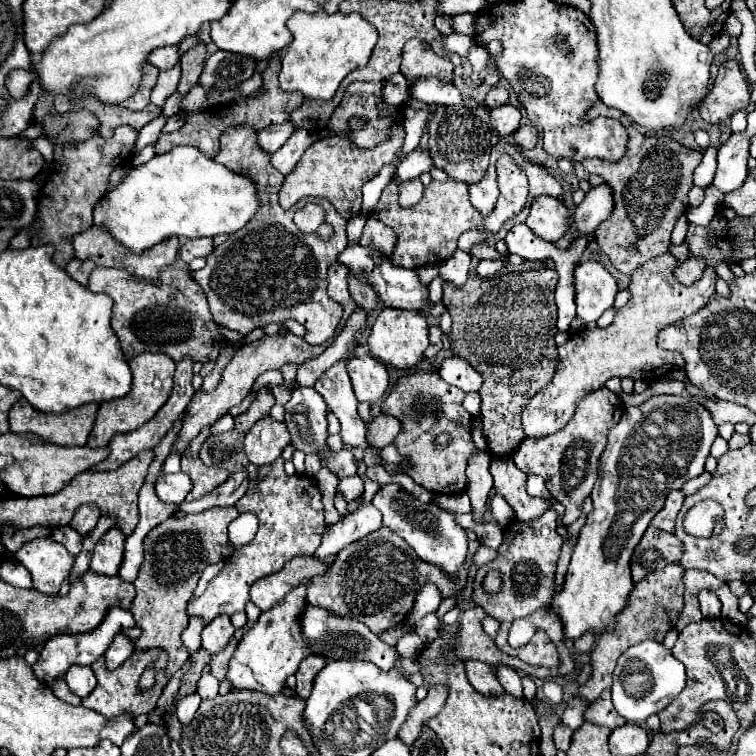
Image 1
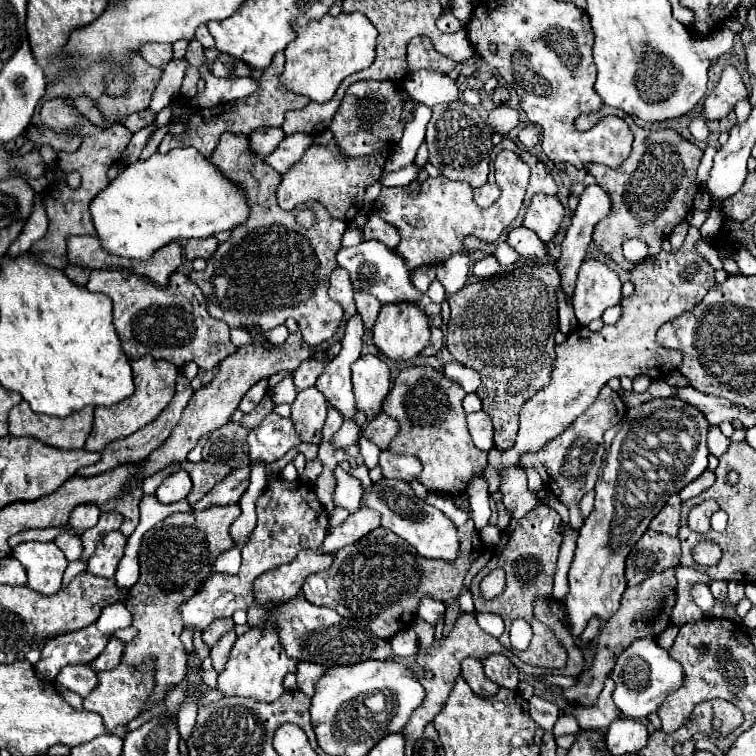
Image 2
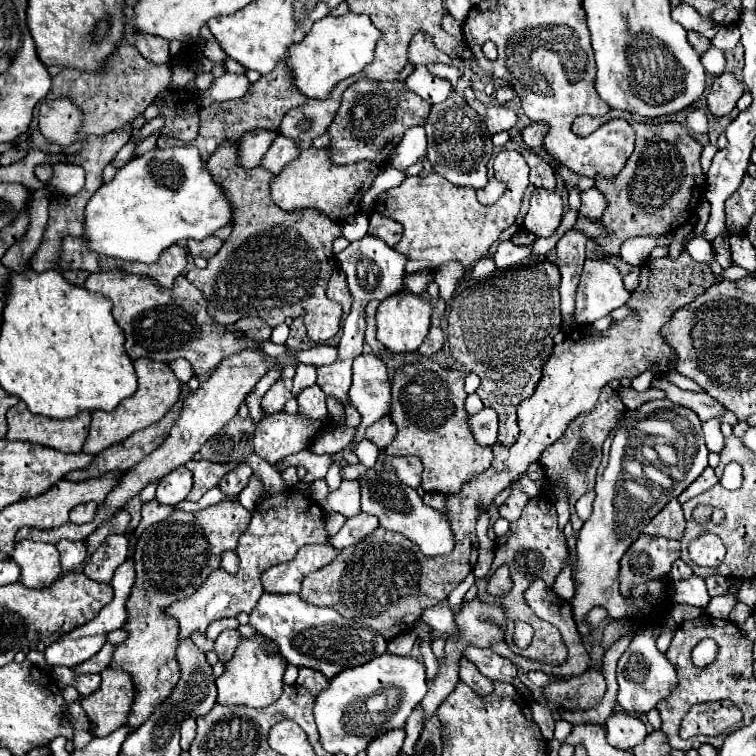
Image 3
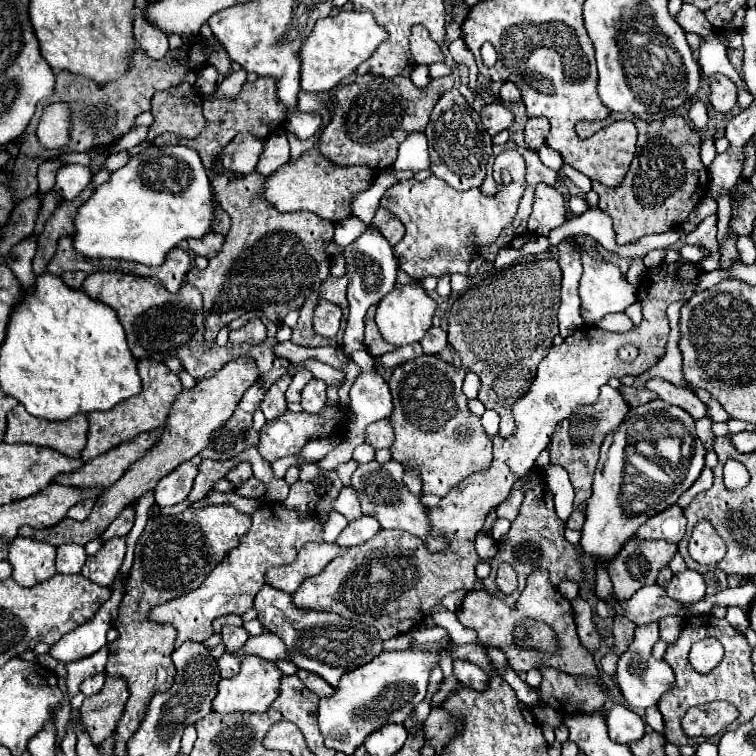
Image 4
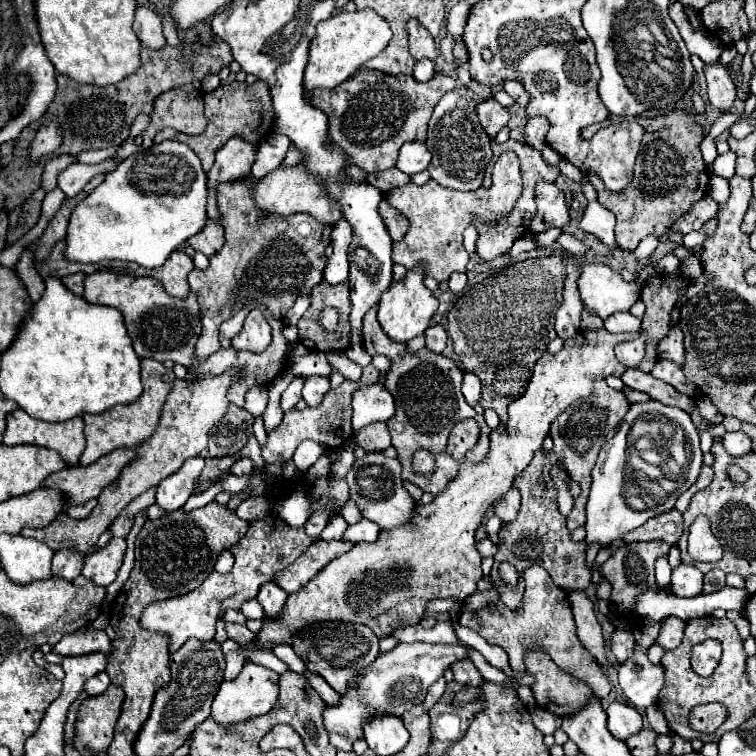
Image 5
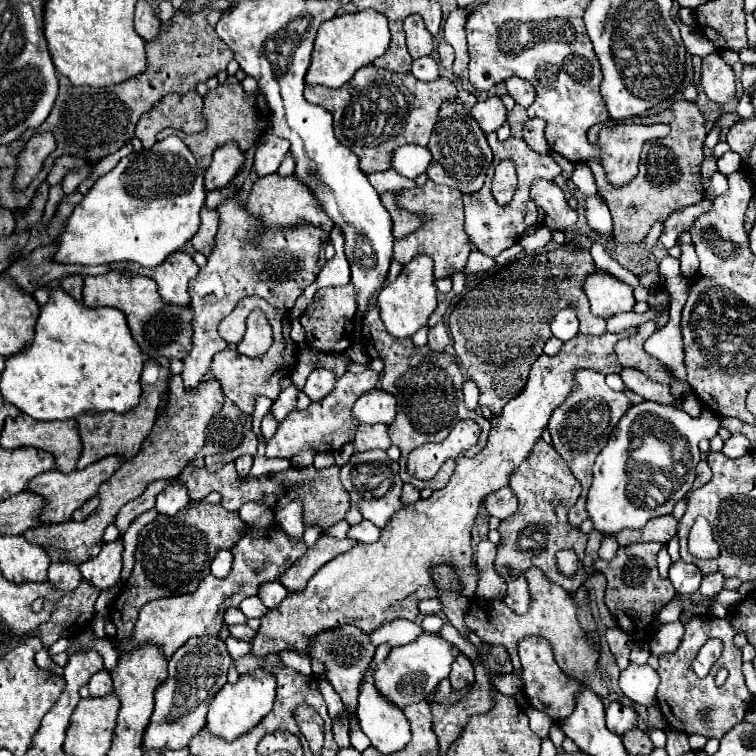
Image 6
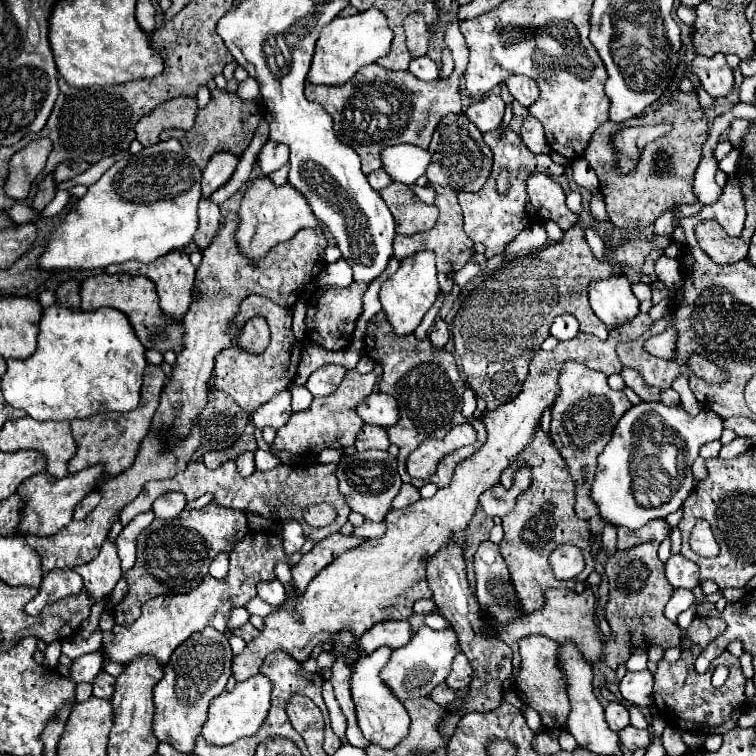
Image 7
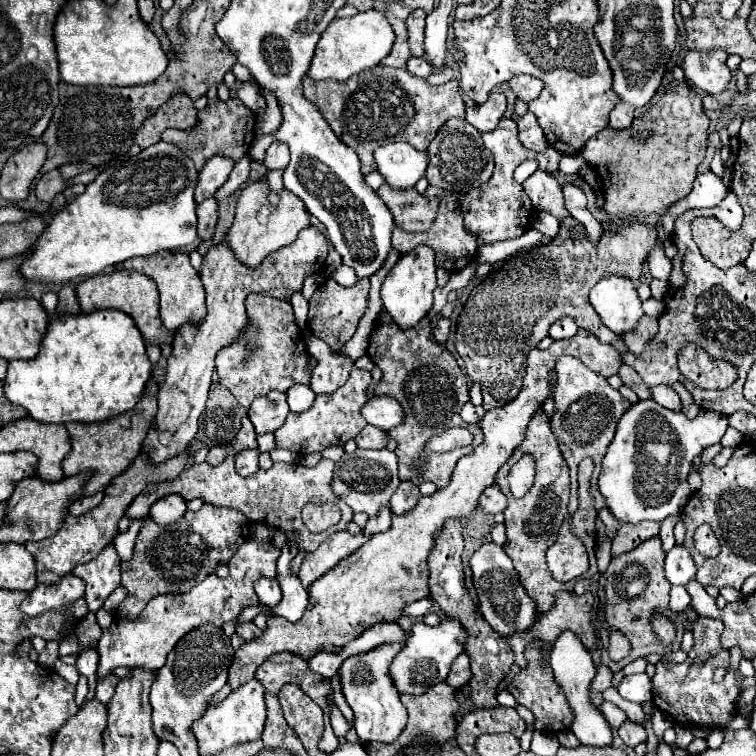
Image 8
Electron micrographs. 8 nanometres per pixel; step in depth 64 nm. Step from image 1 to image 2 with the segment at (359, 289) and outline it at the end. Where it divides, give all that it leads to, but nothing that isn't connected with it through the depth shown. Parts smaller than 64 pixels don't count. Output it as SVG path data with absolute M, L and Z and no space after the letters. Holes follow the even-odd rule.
M354 292L354 300L356 300L356 308L364 320L366 330L372 330L376 316L378 316L378 310L382 306L380 300L376 300L372 294L366 294L366 292Z

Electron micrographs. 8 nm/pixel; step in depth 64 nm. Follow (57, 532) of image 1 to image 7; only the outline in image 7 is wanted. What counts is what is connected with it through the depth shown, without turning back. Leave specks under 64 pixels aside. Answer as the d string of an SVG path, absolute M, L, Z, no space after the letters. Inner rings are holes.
M56 570L50 572L42 584L38 594L24 606L24 610L30 616L38 616L42 612L44 606L58 602L64 596L76 596L80 594L84 588L84 582L80 578L80 574L76 574L74 570Z

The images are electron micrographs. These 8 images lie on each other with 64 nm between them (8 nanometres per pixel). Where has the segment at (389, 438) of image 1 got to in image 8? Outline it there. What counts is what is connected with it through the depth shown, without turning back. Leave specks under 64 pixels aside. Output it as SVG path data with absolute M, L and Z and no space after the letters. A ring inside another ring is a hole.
M370 424L356 436L358 448L368 448L368 450L382 450L386 446L386 434L380 428L372 428Z

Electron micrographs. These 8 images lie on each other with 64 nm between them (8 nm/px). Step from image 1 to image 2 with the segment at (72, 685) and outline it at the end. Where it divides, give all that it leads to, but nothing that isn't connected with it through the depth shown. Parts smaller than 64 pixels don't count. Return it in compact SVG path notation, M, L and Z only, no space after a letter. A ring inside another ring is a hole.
M68 666L58 672L56 682L68 690L80 694L82 698L86 698L96 688L98 678L96 678L96 672L86 666Z

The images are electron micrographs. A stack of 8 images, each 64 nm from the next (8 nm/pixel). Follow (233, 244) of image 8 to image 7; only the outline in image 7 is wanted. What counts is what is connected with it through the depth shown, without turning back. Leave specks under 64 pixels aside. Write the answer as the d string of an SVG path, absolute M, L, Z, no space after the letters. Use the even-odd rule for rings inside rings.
M262 176L248 184L240 210L238 210L238 230L236 230L236 246L240 252L252 260L258 262L264 254L268 254L276 244L292 240L292 236L302 228L314 228L320 224L320 220L312 214L306 198L296 192L290 184L274 186L270 178Z

